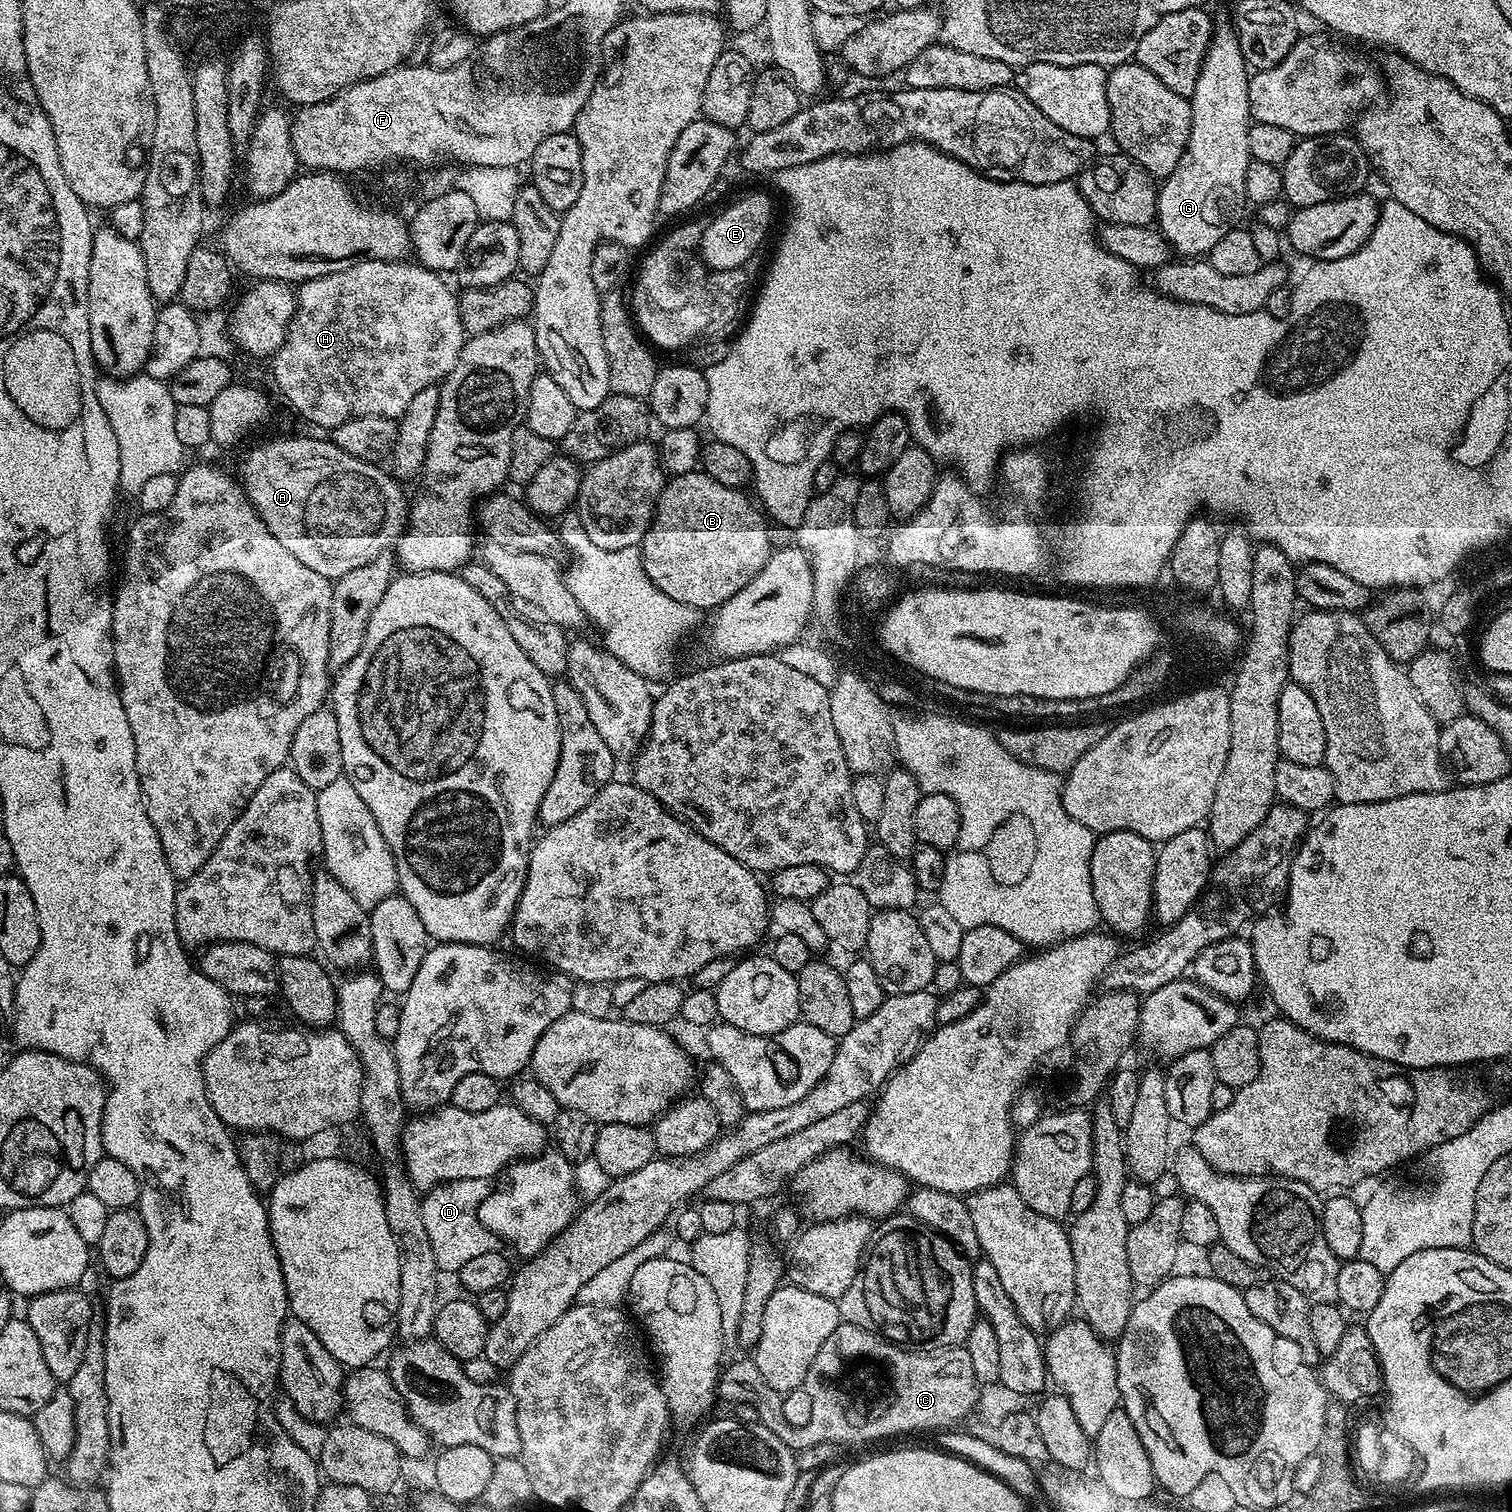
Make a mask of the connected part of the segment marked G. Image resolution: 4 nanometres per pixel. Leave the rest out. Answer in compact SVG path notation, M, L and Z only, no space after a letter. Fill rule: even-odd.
M1231 23L1217 27L1211 33L1208 48L1204 51L1204 61L1198 74L1198 82L1194 86L1194 94L1190 97L1192 121L1190 122L1190 138L1186 142L1186 150L1182 158L1178 158L1178 166L1169 176L1163 177L1156 198L1156 220L1160 233L1168 239L1173 253L1181 252L1184 258L1203 257L1228 231L1237 227L1240 215L1246 209L1244 187L1246 186L1246 166L1249 162L1248 130L1254 121L1250 110L1250 94L1248 82L1250 69L1244 61L1242 46L1236 37L1236 30Z

